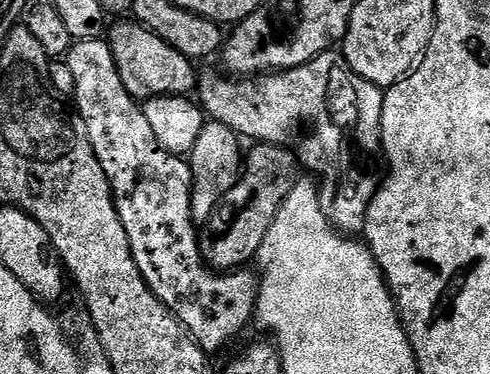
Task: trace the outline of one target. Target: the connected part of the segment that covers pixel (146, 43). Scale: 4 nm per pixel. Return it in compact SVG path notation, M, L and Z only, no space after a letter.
M123 19L108 28L107 40L117 61L122 84L137 101L146 101L161 95L189 95L196 90L199 77L198 74L195 75L194 62L167 42L161 41L147 27Z

